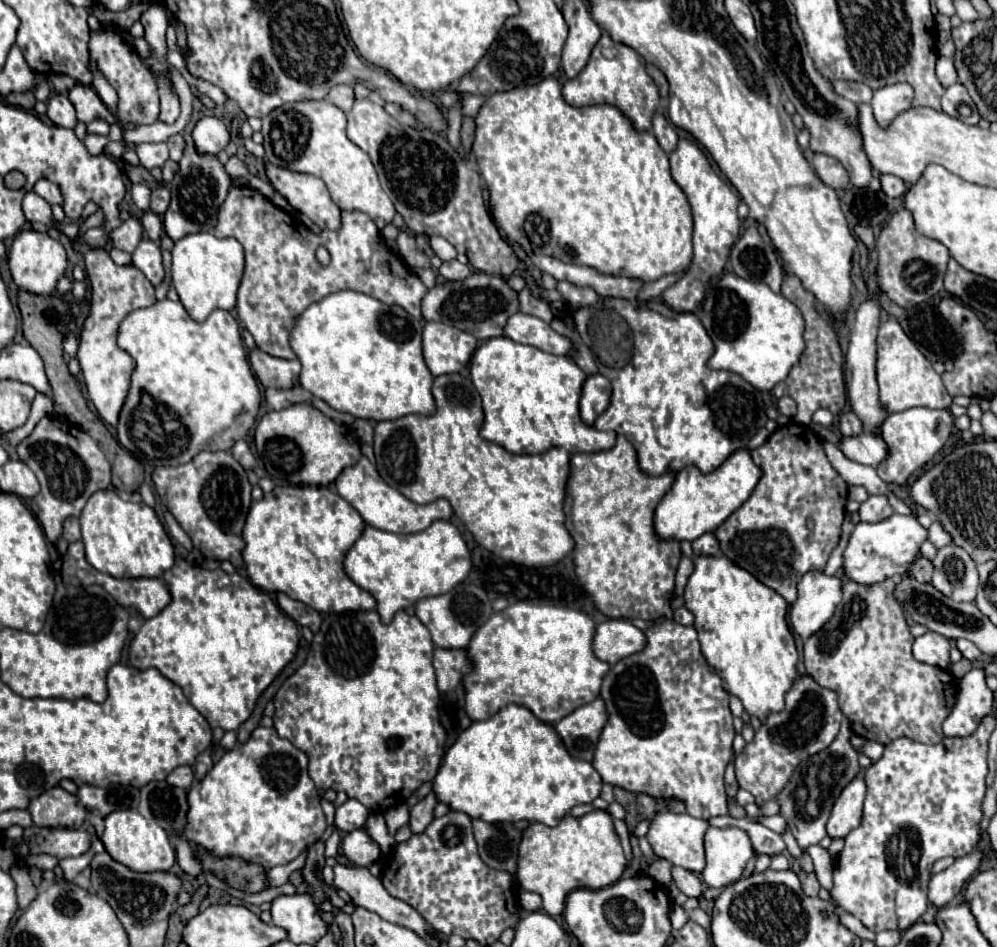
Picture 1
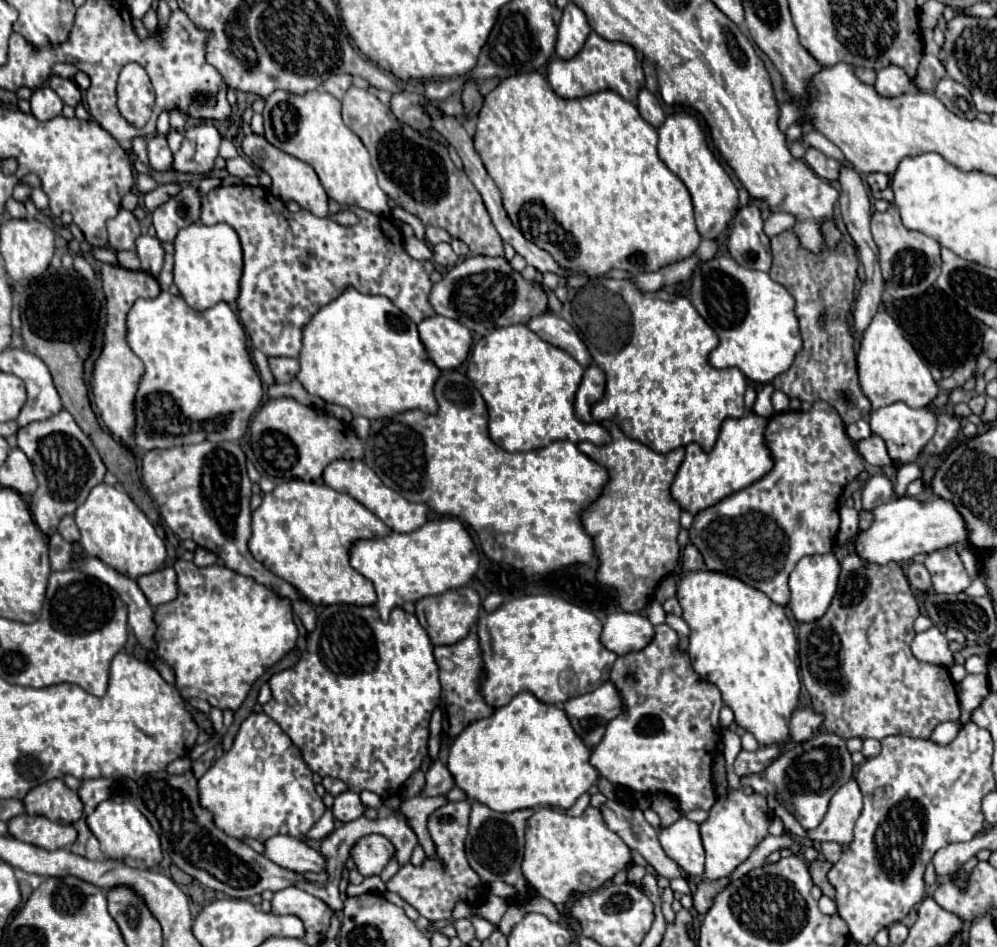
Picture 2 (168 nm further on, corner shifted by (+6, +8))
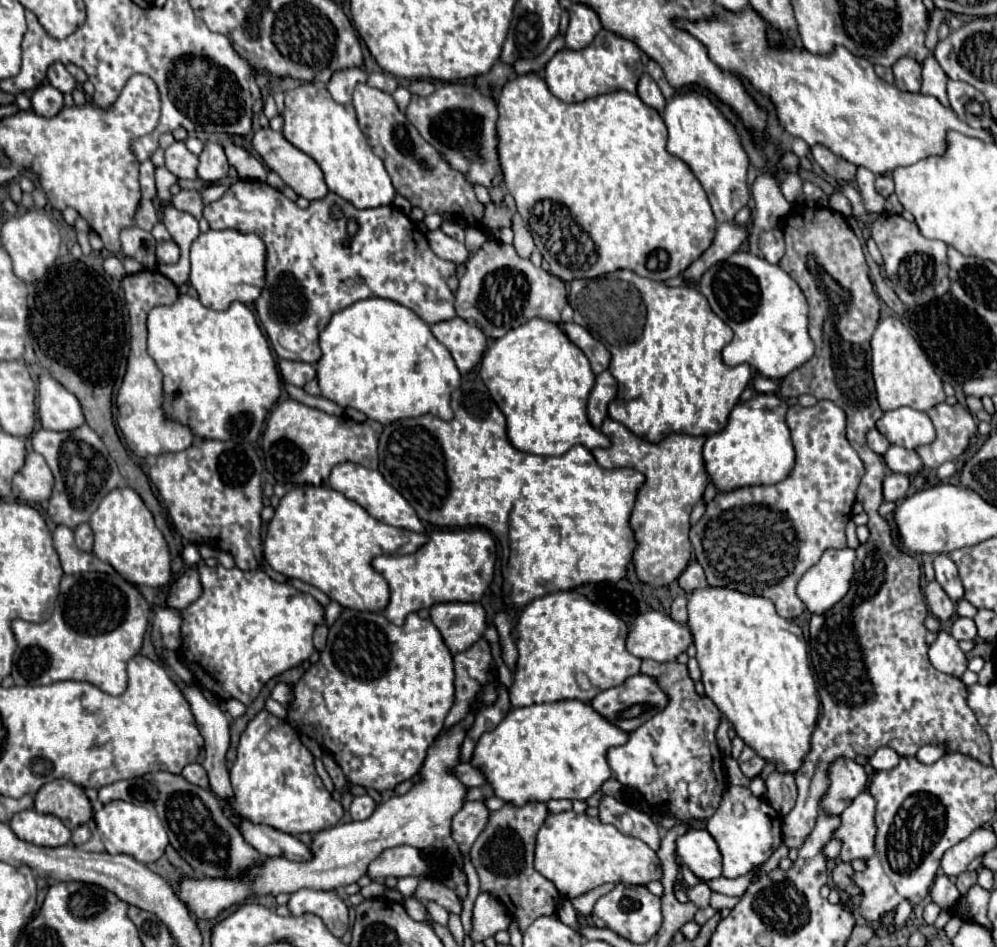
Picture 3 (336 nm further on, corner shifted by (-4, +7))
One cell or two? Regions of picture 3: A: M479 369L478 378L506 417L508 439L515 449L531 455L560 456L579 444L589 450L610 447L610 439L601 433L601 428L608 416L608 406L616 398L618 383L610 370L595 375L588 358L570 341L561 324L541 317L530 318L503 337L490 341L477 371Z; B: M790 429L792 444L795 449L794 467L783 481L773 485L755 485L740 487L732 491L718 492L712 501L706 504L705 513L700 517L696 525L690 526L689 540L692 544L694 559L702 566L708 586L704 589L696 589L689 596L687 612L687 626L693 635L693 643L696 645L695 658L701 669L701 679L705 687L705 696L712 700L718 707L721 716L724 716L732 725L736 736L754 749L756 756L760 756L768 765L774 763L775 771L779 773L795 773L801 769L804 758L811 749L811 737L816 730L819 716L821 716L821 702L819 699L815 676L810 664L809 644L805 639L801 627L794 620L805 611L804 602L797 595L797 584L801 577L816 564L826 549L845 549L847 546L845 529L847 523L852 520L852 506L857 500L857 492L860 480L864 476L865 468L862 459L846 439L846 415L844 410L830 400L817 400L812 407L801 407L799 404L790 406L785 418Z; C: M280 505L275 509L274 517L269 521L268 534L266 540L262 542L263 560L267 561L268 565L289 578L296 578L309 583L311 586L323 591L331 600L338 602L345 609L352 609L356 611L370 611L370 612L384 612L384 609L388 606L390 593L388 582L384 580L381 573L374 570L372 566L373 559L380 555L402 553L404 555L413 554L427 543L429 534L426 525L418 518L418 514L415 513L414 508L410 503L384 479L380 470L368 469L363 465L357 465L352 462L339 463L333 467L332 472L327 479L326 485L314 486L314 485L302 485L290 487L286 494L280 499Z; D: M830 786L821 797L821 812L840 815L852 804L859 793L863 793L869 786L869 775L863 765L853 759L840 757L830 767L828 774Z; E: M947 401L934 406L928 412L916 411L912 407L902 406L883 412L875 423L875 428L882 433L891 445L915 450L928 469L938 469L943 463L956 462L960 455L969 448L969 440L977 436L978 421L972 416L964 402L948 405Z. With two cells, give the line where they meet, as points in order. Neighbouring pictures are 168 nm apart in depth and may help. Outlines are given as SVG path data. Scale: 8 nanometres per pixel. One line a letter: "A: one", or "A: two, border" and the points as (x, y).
A: two, border (597, 376), (594, 379), (586, 402), (586, 416), (589, 422), (600, 430)
B: two, border (708, 586), (731, 588), (763, 596), (773, 604), (781, 616), (793, 621)
C: two, border (326, 485), (357, 502), (378, 520), (417, 532), (426, 531)
D: one
E: two, border (927, 412), (926, 414), (935, 431), (935, 437), (930, 442), (920, 444), (914, 449)

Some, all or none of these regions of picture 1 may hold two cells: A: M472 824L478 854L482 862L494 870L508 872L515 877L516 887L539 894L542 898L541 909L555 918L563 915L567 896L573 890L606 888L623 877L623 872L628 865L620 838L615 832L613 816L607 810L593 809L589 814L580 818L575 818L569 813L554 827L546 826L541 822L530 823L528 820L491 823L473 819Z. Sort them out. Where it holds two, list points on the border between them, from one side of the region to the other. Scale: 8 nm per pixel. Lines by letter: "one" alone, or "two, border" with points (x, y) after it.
A: two, border (530, 823), (521, 833), (515, 876)

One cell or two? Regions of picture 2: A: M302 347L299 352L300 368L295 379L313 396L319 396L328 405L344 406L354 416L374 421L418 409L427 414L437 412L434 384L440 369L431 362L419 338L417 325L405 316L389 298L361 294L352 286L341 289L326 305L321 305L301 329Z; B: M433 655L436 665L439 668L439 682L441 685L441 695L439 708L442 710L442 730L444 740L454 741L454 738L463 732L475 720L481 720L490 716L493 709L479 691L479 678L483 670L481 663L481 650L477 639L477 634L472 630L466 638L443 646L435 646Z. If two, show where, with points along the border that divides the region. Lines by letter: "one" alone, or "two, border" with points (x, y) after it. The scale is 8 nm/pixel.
A: one
B: one

